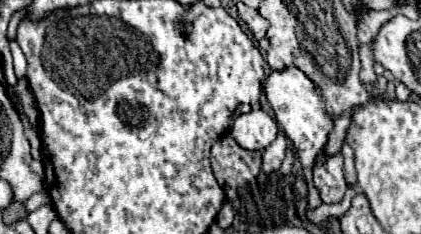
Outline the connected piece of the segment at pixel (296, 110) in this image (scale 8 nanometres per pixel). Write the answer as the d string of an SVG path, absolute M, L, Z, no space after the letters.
M297 67L271 71L267 75L267 79L263 81L263 91L275 113L277 123L285 131L287 139L291 139L291 143L297 151L297 157L302 165L302 175L307 182L307 190L312 192L307 196L307 206L308 209L314 209L322 204L322 200L312 182L313 161L327 143L327 135L333 127L333 119L331 119L331 115L325 113L325 107L323 107L323 101L319 97L315 83L305 73L301 73Z

